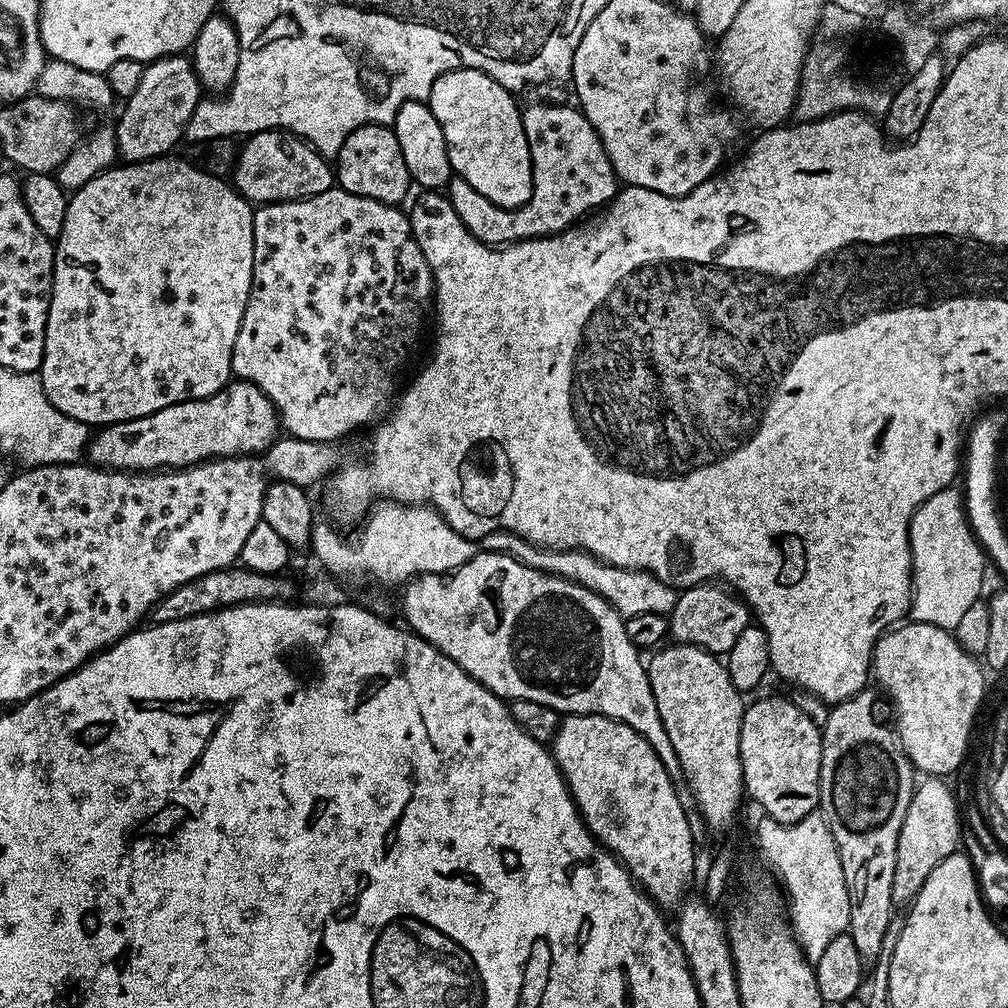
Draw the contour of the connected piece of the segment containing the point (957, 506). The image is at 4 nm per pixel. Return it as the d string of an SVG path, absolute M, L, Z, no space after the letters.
M953 486L934 494L916 511L908 533L912 547L911 619L918 624L955 630L966 610L981 599L984 560L986 564L986 553L968 522L961 489Z

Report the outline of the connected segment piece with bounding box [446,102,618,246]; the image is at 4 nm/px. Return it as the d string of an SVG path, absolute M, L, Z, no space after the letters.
M535 102L523 109L526 142L532 159L532 193L520 208L497 211L492 224L494 206L482 194L463 190L459 179L453 178L446 185L448 201L458 216L484 244L503 246L517 244L520 240L533 240L539 236L552 236L564 232L589 214L603 209L616 197L618 177L610 158L590 122L579 107L568 104Z

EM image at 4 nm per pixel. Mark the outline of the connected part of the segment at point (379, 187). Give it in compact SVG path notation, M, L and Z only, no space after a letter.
M367 124L351 132L342 142L342 150L334 158L334 180L350 194L369 196L383 204L399 205L400 199L410 189L410 177L406 162L402 162L398 138L391 127Z

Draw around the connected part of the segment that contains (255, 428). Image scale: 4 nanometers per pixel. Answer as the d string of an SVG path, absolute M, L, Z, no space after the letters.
M236 380L225 384L221 392L216 392L212 396L207 396L201 400L187 400L186 402L178 402L174 406L166 406L166 410L158 410L154 414L146 414L146 418L134 418L126 422L118 422L117 424L106 424L99 429L100 432L91 437L88 441L86 456L95 467L105 470L115 470L117 472L155 472L157 470L179 470L182 468L190 468L193 464L202 464L206 460L214 460L226 456L234 456L237 458L248 458L253 454L263 453L272 445L273 440L278 436L278 417L276 407L266 398L266 394L262 394L258 390L258 386L248 383L247 380Z

